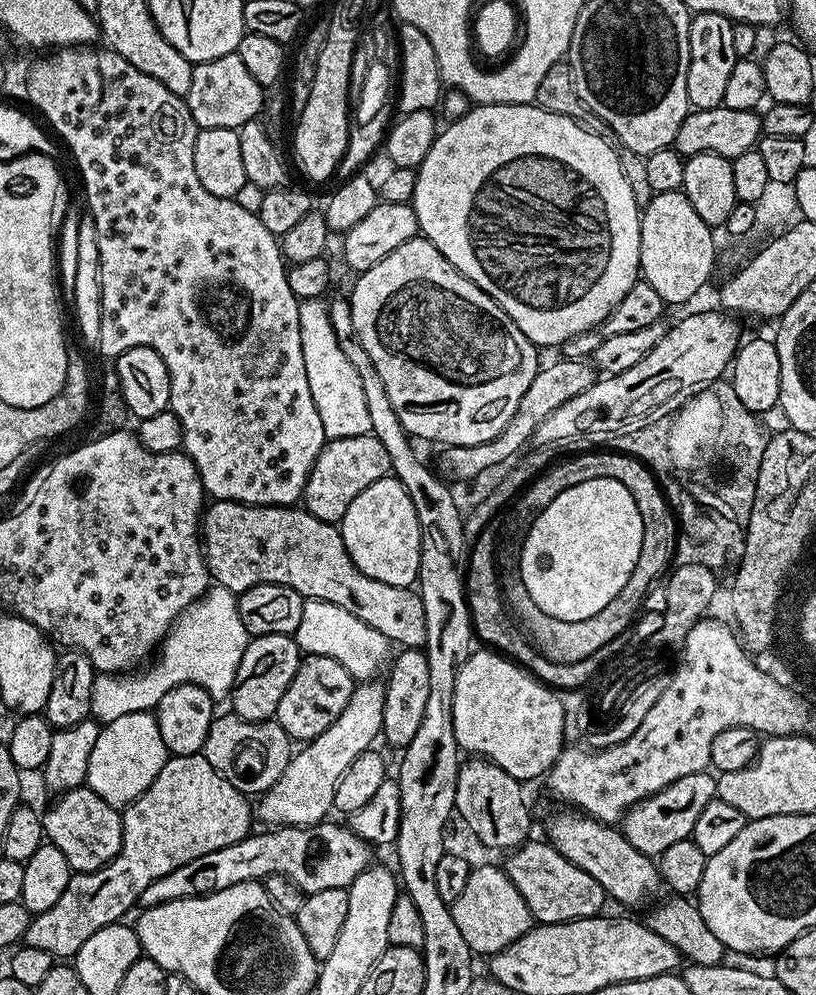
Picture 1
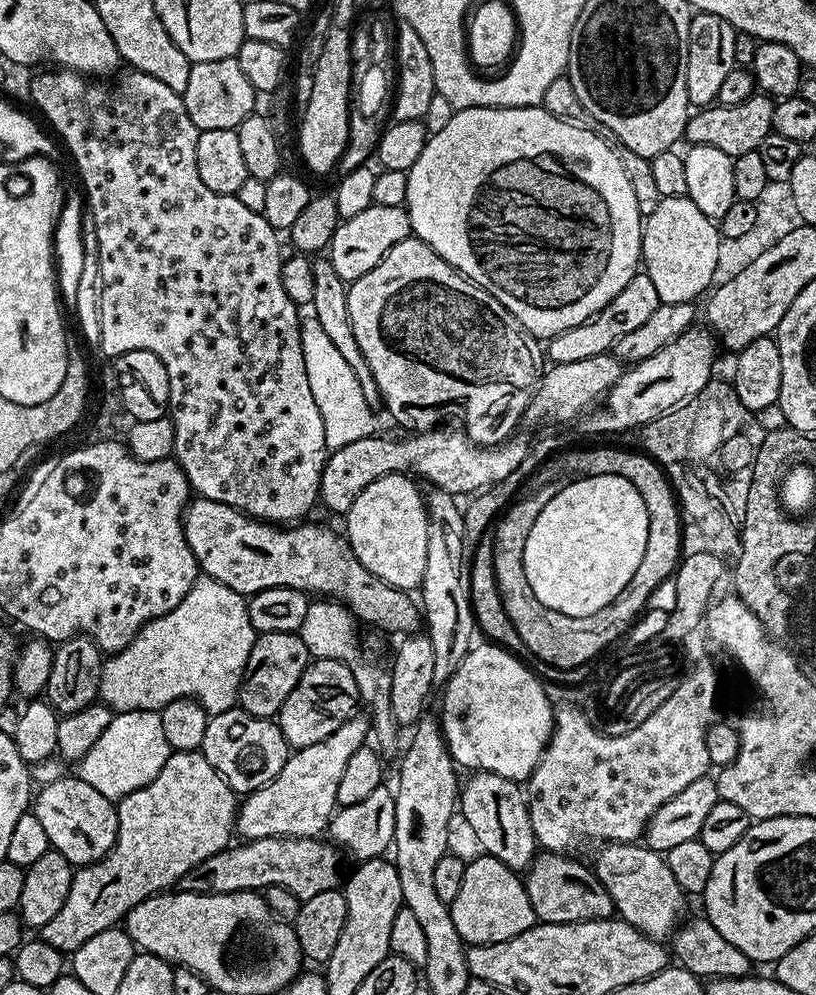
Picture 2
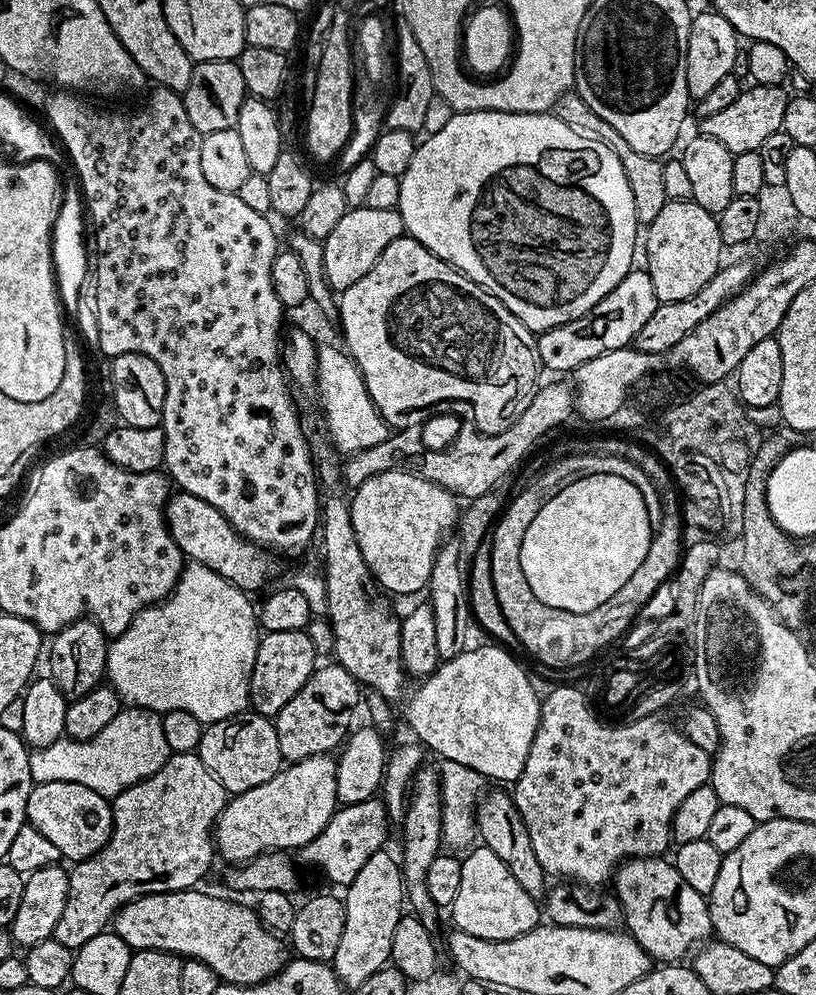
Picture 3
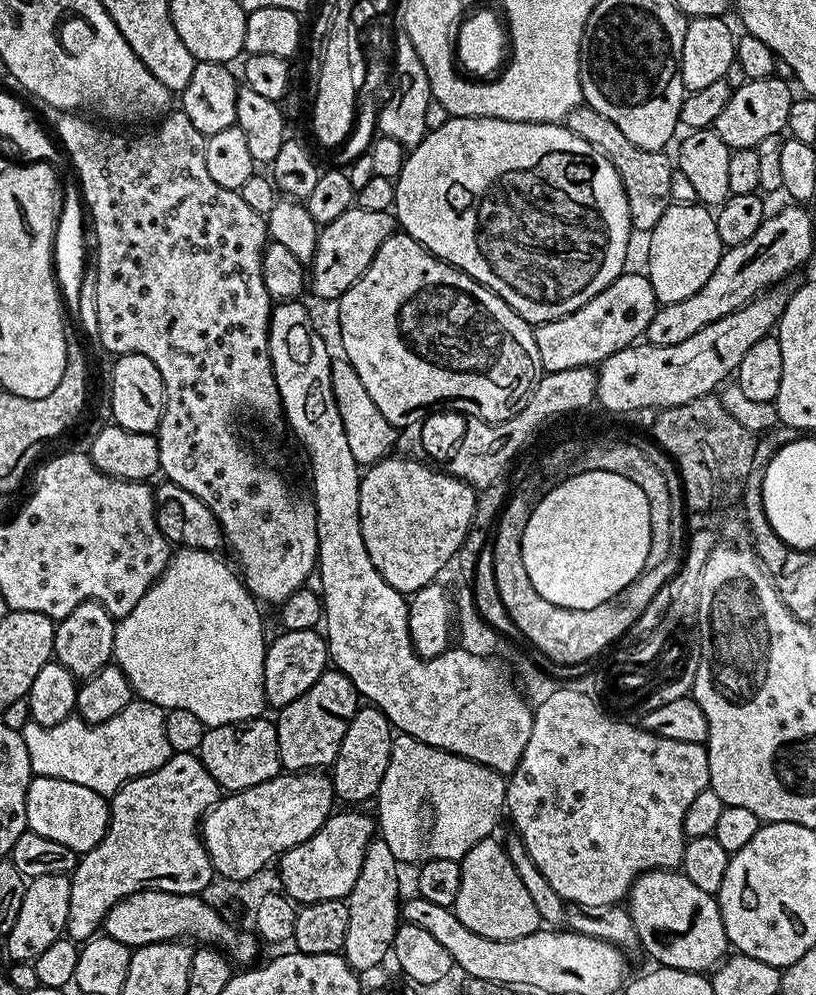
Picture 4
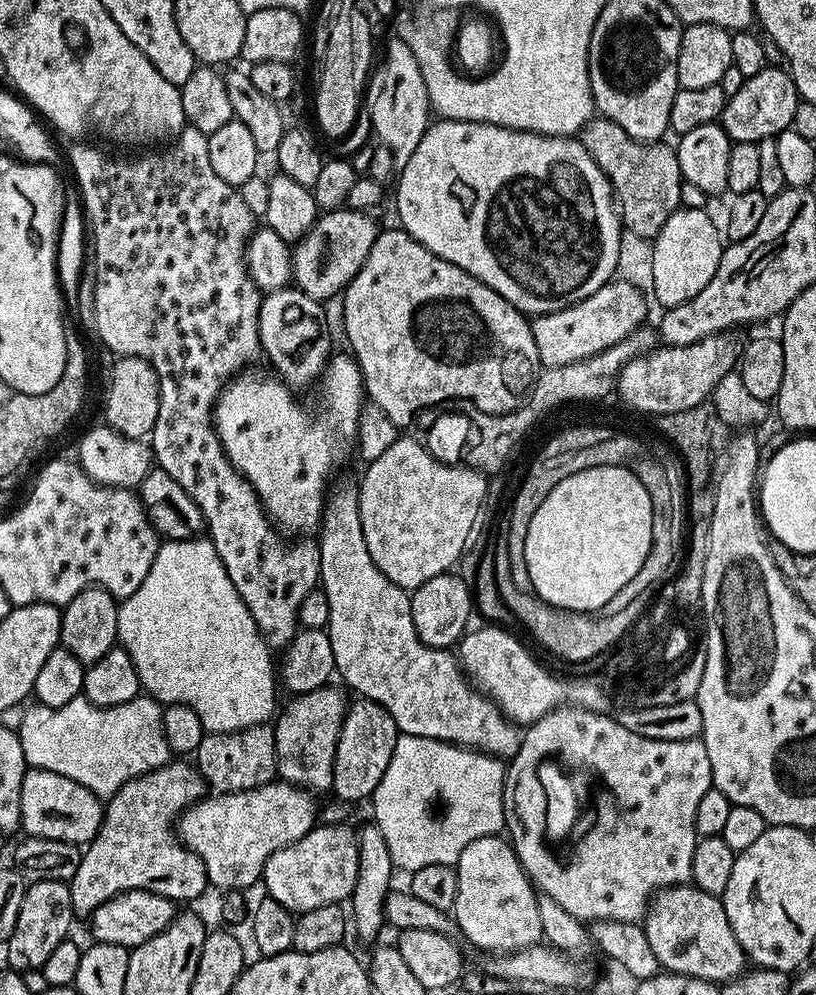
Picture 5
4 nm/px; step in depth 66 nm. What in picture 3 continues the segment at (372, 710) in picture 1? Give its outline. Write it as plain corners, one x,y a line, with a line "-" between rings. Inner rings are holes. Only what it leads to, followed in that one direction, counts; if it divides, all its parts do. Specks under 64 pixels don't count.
332,754
302,758
281,767
280,772
270,778
270,782
262,782
262,786
254,786
254,790
235,793
224,805
222,814
216,820
214,848
219,859
221,856
222,859
229,860
229,865
239,866
264,852
305,848
314,838
318,838
318,834
322,834
326,822
330,822
338,807
336,761
337,757

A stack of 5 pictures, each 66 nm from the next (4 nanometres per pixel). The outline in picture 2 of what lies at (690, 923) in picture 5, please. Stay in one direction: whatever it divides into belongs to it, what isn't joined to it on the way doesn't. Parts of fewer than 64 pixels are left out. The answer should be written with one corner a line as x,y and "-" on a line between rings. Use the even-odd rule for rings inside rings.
640,842
601,845
592,869
606,886
615,915
653,938
668,938
681,923
686,893
670,874
667,859
-
681,915
681,916
680,916
-
664,936
664,937
662,937

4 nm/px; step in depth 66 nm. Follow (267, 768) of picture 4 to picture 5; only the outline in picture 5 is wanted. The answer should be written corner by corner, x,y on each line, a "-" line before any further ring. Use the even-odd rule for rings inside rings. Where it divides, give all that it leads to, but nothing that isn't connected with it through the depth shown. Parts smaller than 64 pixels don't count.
271,723
243,728
237,732
209,732
195,750
194,763
205,785
213,793
241,792
277,779
276,729

